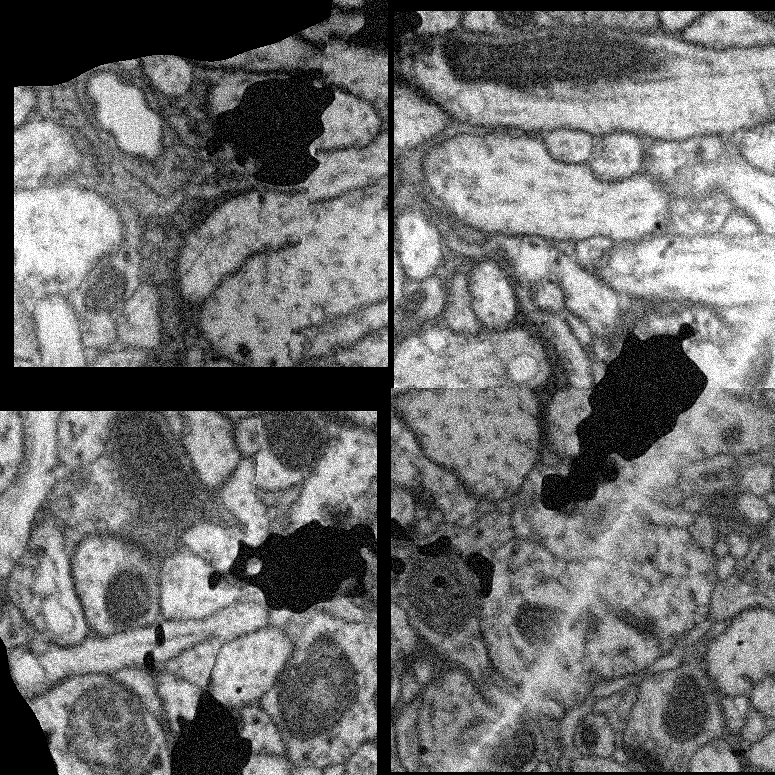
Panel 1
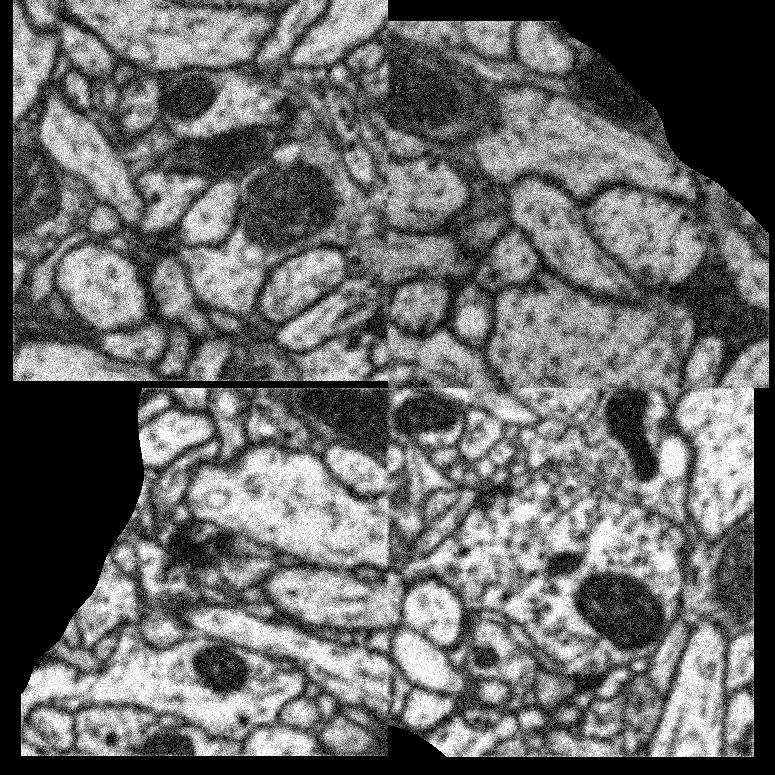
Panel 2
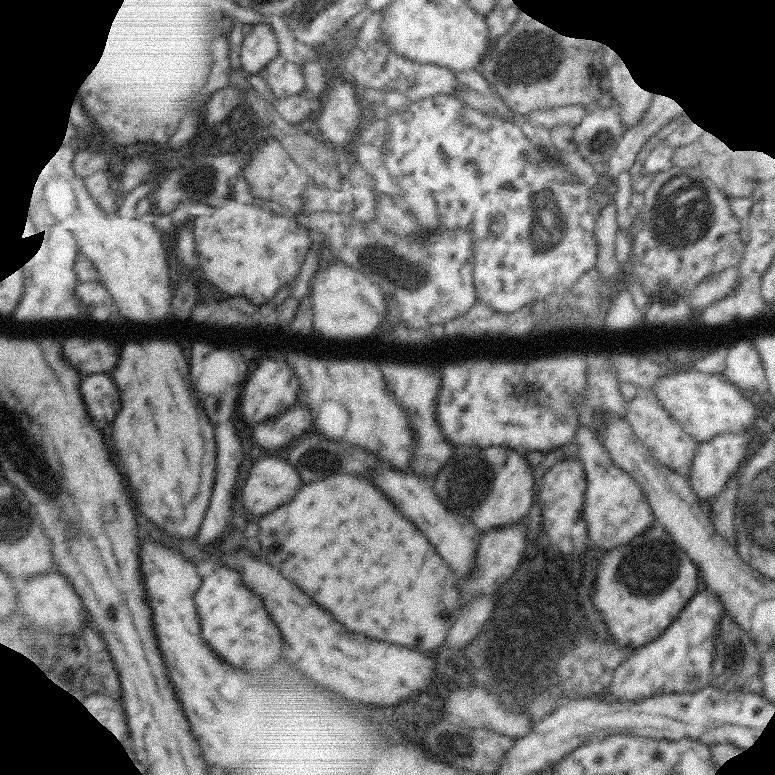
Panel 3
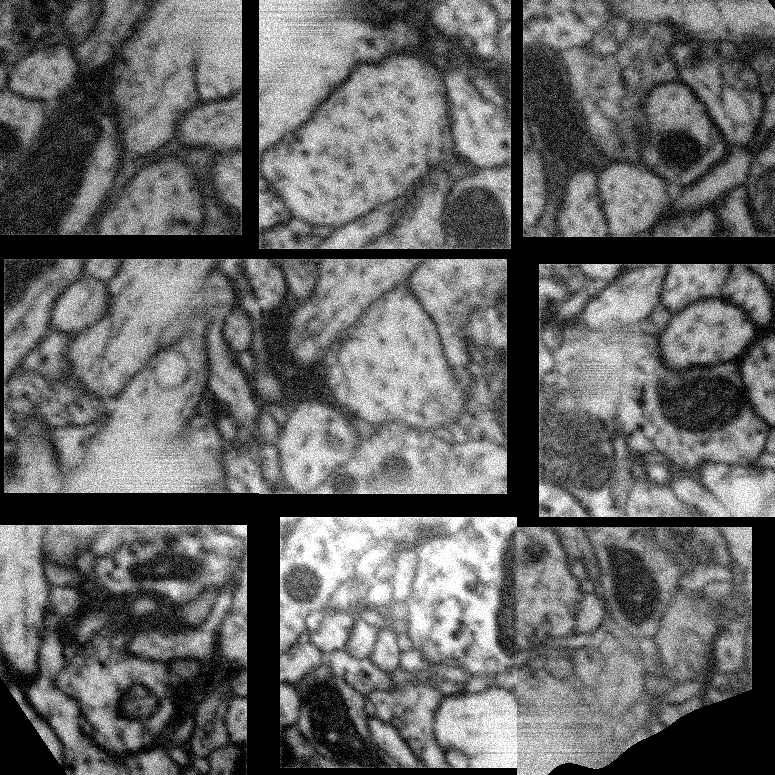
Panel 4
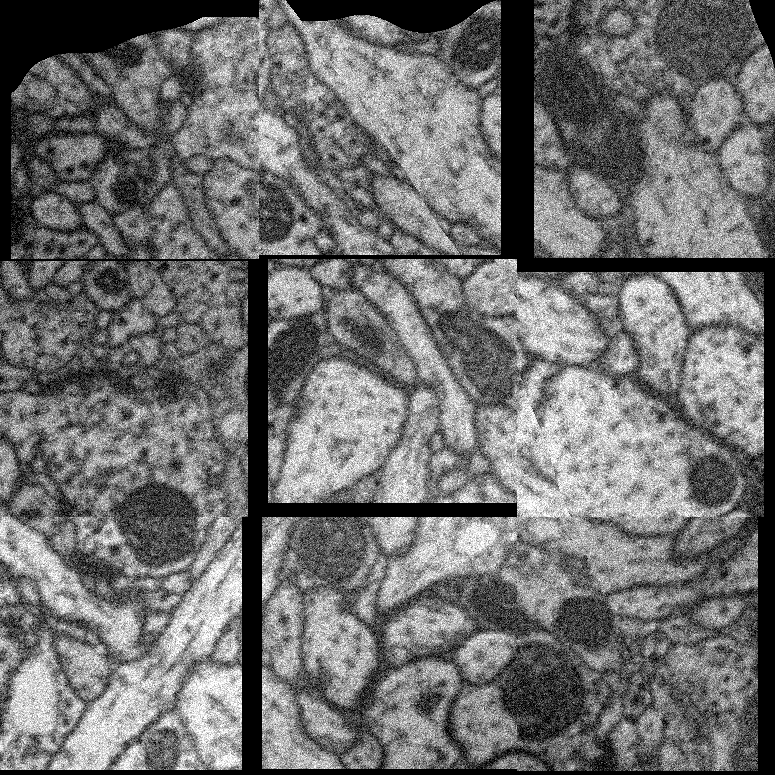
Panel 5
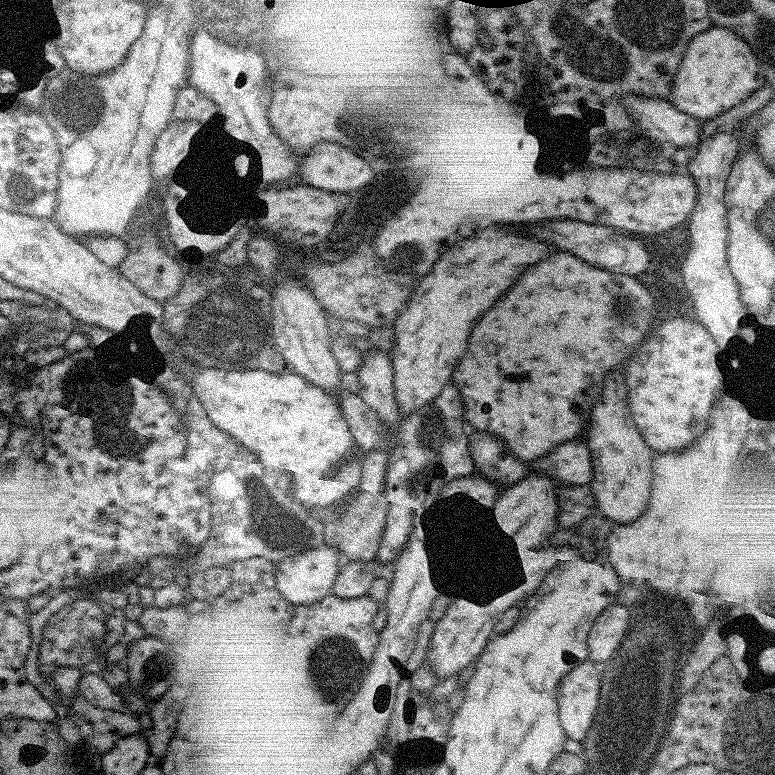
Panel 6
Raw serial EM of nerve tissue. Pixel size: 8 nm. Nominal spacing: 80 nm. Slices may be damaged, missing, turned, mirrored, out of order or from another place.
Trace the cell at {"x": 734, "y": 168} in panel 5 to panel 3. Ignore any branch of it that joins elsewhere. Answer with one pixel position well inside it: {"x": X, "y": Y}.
{"x": 49, "y": 602}

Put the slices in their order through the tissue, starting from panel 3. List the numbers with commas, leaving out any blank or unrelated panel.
3, 1, 4, 2, 6, 5

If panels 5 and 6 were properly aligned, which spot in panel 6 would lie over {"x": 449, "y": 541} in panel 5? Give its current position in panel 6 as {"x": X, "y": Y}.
{"x": 343, "y": 290}

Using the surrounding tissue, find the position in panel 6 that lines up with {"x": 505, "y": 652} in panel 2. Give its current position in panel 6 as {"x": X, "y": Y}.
{"x": 19, "y": 465}

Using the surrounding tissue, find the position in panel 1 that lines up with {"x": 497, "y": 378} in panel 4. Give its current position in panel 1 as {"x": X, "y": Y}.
{"x": 431, "y": 529}

